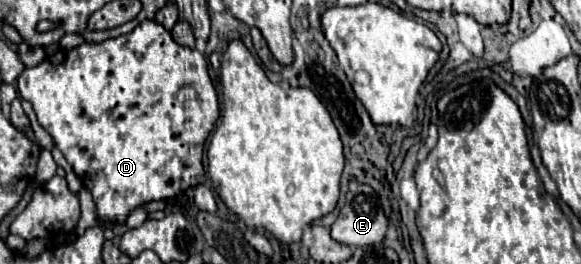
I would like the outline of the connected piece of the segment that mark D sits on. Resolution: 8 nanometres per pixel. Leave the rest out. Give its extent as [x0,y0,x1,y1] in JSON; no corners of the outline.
[16,20,220,224]

